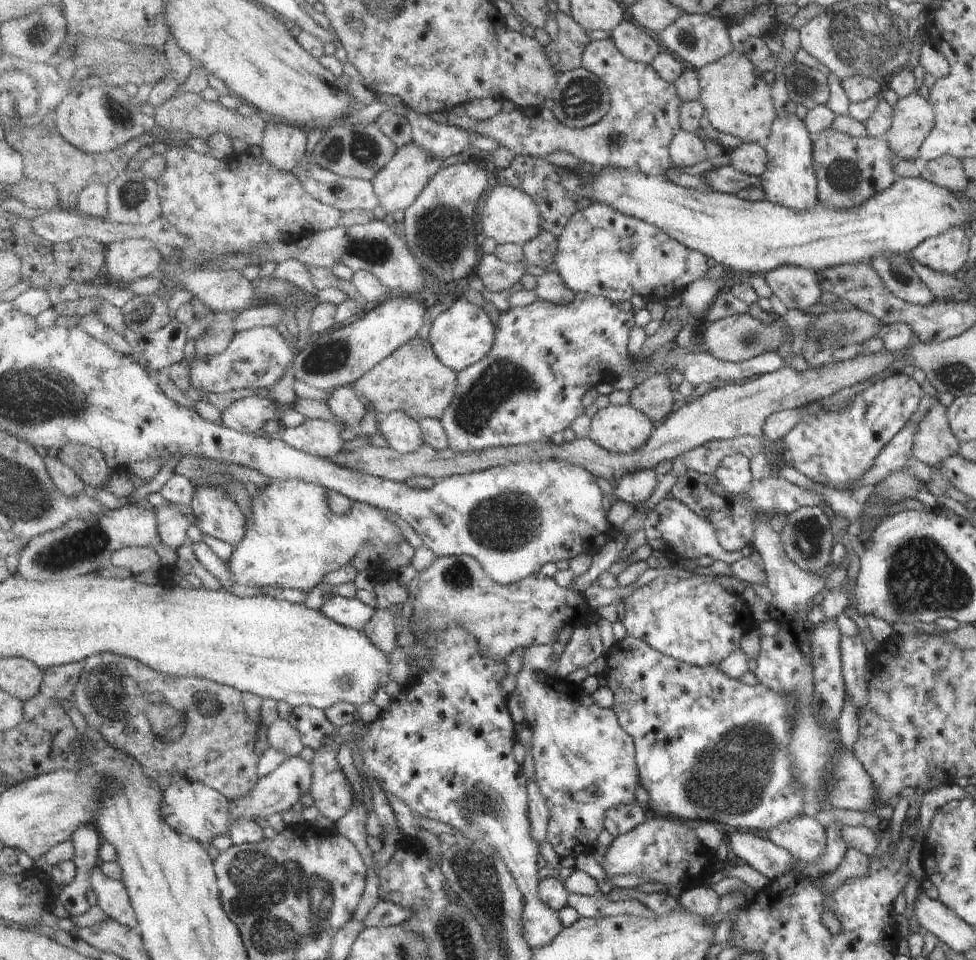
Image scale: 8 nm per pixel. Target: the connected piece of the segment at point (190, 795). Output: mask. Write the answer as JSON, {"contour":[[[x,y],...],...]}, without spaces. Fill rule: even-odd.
{"contour":[[[177,777],[164,790],[164,804],[162,816],[168,824],[183,835],[191,836],[205,846],[209,846],[216,836],[229,833],[230,831],[230,807],[231,801],[221,792],[210,788],[208,785],[189,781],[184,777]]]}

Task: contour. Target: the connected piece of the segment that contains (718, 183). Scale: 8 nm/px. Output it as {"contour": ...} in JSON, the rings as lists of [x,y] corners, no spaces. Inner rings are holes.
{"contour":[[[730,165],[720,168],[713,168],[707,174],[703,174],[704,182],[710,190],[735,195],[739,190],[746,187],[759,187],[761,180],[759,177],[753,177],[744,173],[739,173]]]}

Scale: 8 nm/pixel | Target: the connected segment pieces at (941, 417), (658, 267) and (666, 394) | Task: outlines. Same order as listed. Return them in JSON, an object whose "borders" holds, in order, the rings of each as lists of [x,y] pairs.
{"borders":[[[[934,401],[922,420],[916,425],[911,455],[933,470],[944,459],[956,456],[959,440],[955,439],[948,428],[946,408]]],[[[591,202],[587,208],[577,211],[572,217],[568,227],[558,238],[554,266],[561,281],[570,290],[577,294],[607,298],[615,303],[629,301],[635,295],[644,296],[648,300],[665,302],[669,296],[682,294],[685,288],[698,279],[703,279],[708,271],[706,257],[703,253],[684,246],[656,225],[628,216],[626,213],[599,202]]],[[[669,371],[652,375],[630,391],[630,405],[649,416],[652,422],[666,420],[679,406],[673,400]]]]}

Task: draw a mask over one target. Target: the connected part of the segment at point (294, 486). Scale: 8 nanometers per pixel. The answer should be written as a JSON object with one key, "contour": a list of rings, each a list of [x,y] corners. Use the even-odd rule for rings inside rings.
{"contour":[[[270,478],[269,482],[261,486],[254,496],[254,516],[248,522],[244,540],[237,548],[233,548],[228,562],[234,581],[246,587],[267,586],[308,593],[311,588],[323,583],[323,578],[329,572],[347,566],[363,548],[363,544],[371,544],[381,555],[385,551],[392,551],[398,543],[405,542],[401,530],[386,515],[387,510],[355,501],[346,516],[338,516],[331,511],[327,492],[329,490],[325,486],[298,479],[281,481]]]}

